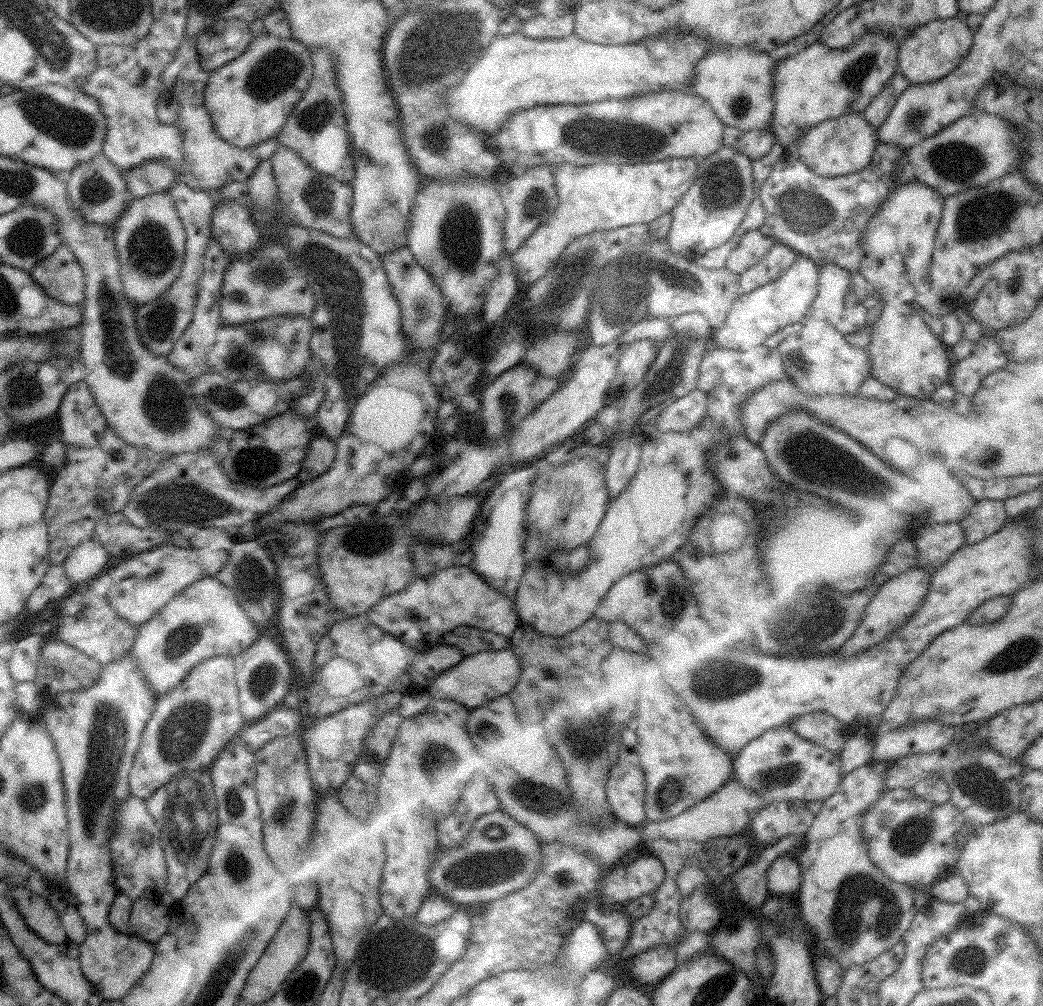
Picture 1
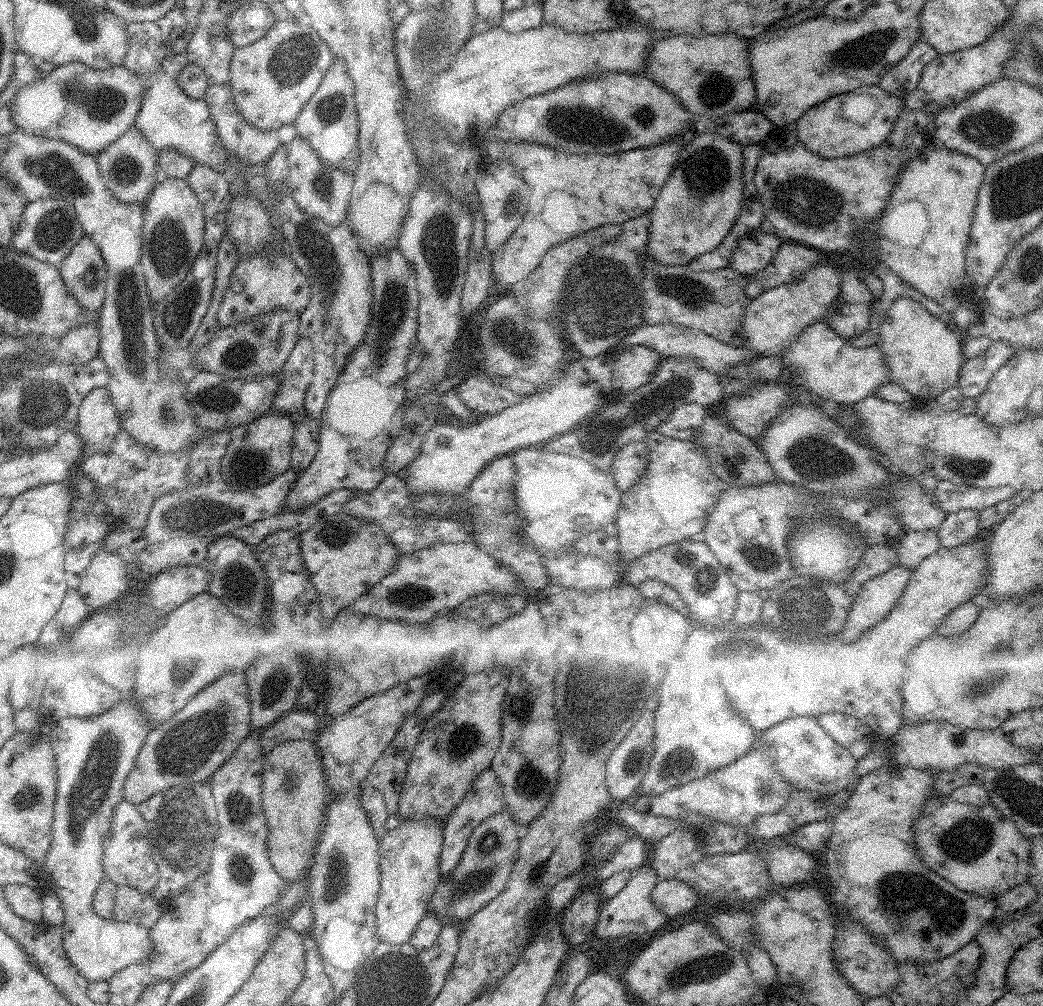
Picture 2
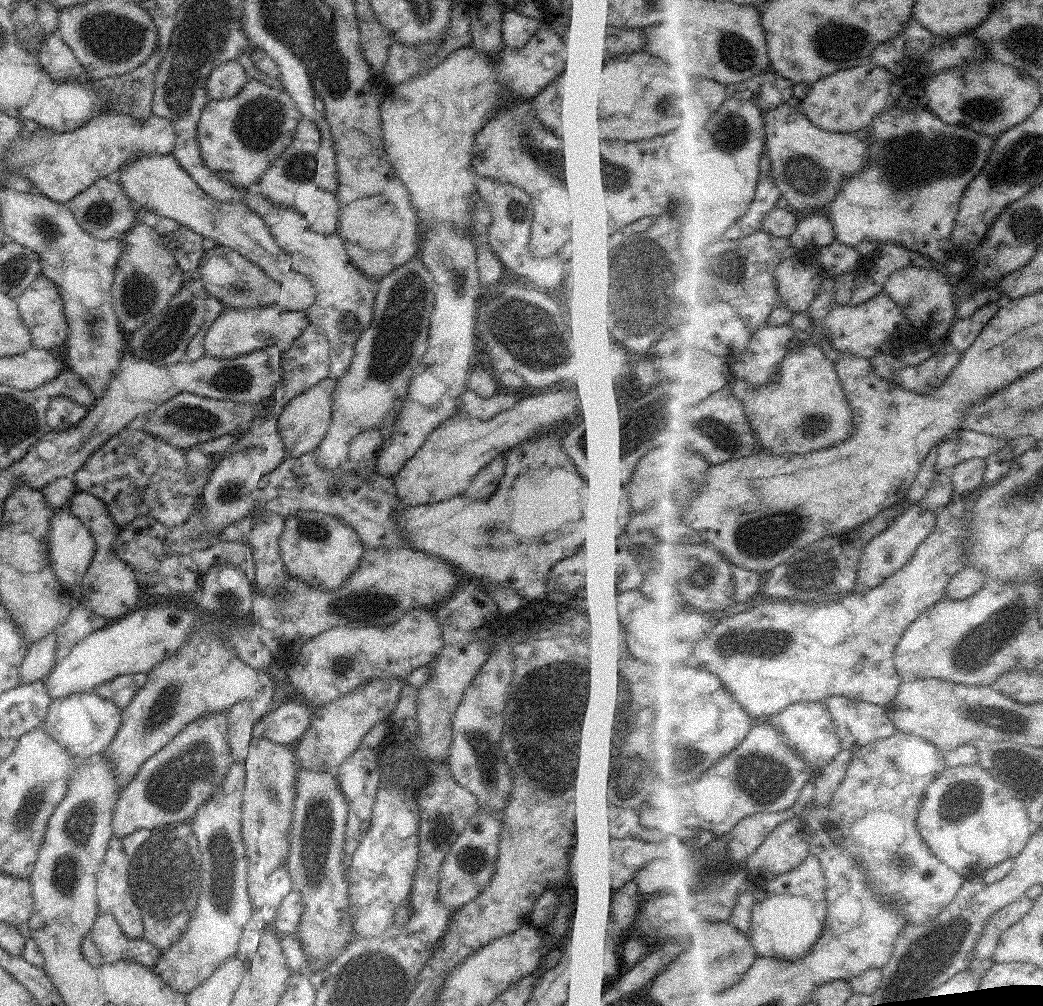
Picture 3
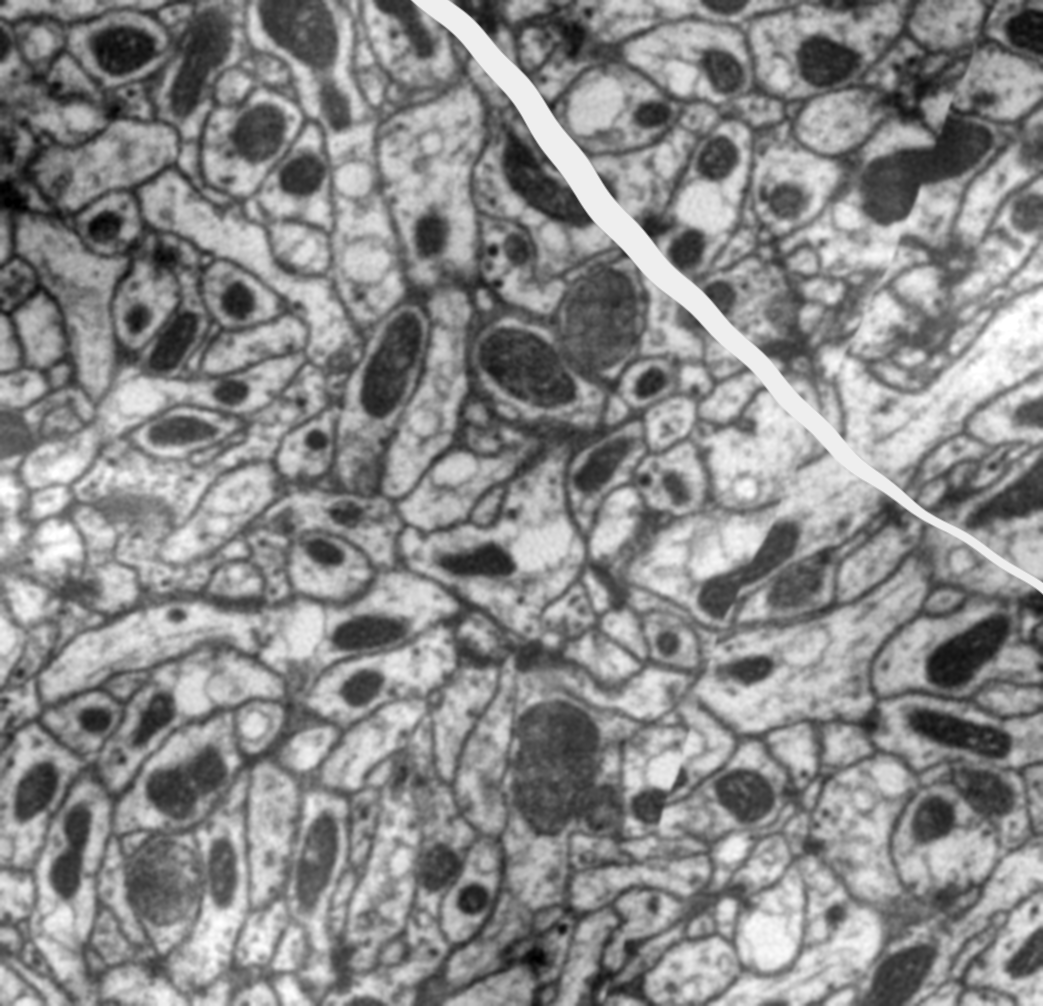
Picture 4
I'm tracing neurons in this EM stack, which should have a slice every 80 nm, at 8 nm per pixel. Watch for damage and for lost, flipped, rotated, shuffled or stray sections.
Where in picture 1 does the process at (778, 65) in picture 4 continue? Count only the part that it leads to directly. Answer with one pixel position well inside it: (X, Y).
(806, 89)

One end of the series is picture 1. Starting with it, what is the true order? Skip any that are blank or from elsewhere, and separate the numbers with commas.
1, 2, 3, 4

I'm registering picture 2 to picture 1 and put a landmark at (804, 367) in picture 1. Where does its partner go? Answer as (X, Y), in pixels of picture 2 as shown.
(807, 376)

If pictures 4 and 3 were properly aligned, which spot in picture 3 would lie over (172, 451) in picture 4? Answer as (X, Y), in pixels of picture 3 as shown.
(174, 441)

